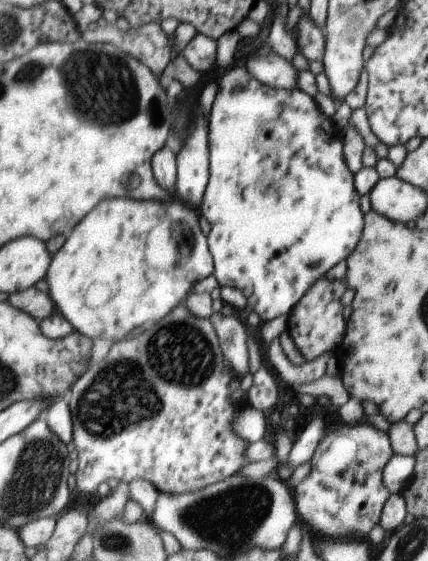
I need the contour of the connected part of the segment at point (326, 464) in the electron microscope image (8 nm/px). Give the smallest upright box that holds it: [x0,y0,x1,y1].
[291,421,393,539]

